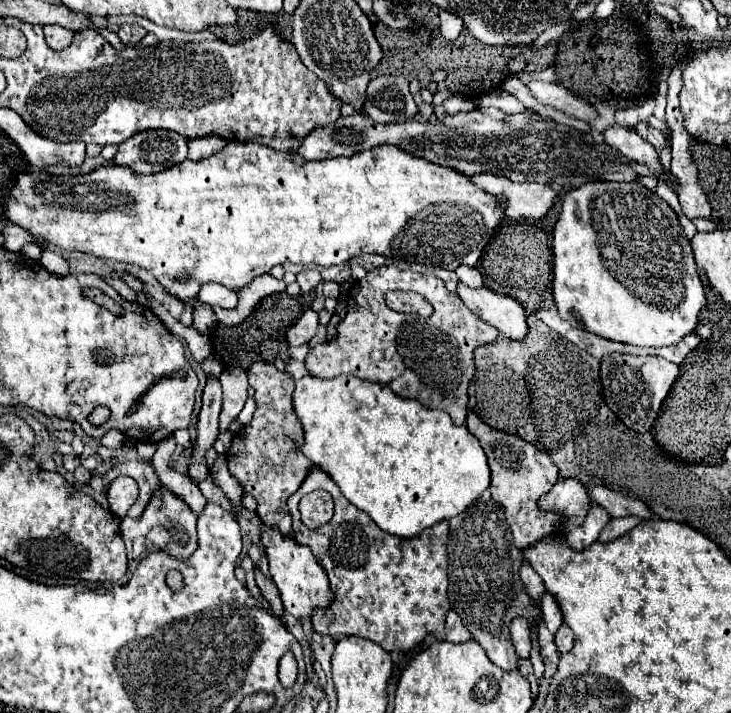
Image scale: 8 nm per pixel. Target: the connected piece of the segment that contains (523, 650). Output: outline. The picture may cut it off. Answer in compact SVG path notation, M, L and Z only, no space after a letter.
M514 617L510 623L510 633L512 633L512 641L516 647L516 653L522 659L528 659L532 643L530 643L530 629L528 629L528 621L524 617Z

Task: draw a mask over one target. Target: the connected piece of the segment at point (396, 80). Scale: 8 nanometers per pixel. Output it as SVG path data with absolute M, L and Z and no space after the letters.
M376 77L368 85L364 111L378 123L408 121L418 115L408 79L404 77Z

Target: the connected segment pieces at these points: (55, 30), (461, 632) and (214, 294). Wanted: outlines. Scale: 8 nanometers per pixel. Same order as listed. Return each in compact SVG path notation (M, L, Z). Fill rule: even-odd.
M46 25L44 27L44 35L46 35L46 43L54 51L66 49L74 39L74 33L70 29L66 29L66 27L60 27L60 25Z
M452 609L446 615L446 629L444 631L446 631L446 641L450 641L450 643L464 643L464 641L472 639L470 631L462 625L460 617Z
M206 283L200 293L198 293L198 299L210 307L214 305L220 305L220 307L226 307L226 309L232 309L236 303L238 303L238 297L234 291L222 287L222 285L216 285L216 283Z

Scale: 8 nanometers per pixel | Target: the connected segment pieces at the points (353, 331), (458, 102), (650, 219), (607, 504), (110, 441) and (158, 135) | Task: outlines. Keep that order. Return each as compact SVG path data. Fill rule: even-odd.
M392 265L378 267L374 271L368 271L362 281L350 289L348 297L348 313L338 325L338 337L330 343L322 343L310 349L306 357L306 369L310 375L318 379L332 379L336 375L352 375L358 379L368 379L374 383L388 385L396 395L404 399L416 399L424 407L446 411L456 425L464 425L466 421L466 409L468 409L468 385L476 373L474 363L474 349L486 343L492 343L498 339L498 331L476 317L466 305L458 299L456 293L450 293L442 279L432 275L422 275L416 271L400 271ZM388 291L414 291L426 297L432 307L434 315L430 317L418 317L418 315L400 315L396 311L390 311L384 295Z
M450 97L442 105L434 107L434 115L438 119L446 119L446 117L452 117L452 115L458 115L458 113L468 113L472 109L474 109L474 103L468 101L466 97Z
M590 181L568 191L562 199L562 211L554 225L552 253L552 291L560 317L578 329L596 333L610 341L640 347L674 345L684 335L694 331L696 313L700 313L706 305L692 247L684 235L676 211L642 183Z
M588 487L588 495L592 501L596 501L600 507L604 507L612 517L628 517L636 515L640 519L650 519L652 513L648 507L636 499L622 497L620 493L608 489L608 487Z
M110 429L104 437L102 437L102 441L100 441L104 447L120 447L120 445L124 445L124 435L120 433L120 431L116 431L116 429Z
M148 129L120 143L114 163L134 173L160 173L186 159L186 141L186 137L166 129Z

